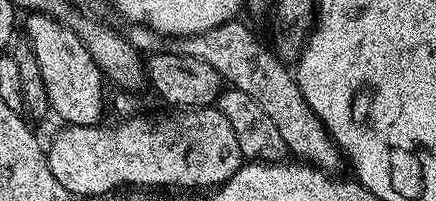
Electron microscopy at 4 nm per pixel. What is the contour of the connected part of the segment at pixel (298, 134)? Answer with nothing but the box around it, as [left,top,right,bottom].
[124,21,340,169]

